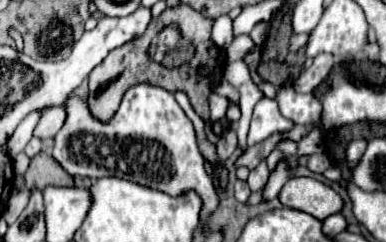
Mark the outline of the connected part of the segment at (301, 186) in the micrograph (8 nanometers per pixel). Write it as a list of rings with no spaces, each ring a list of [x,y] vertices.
[[[310,176],[290,178],[278,192],[278,200],[282,206],[306,212],[320,222],[344,208],[342,196],[330,184]]]

